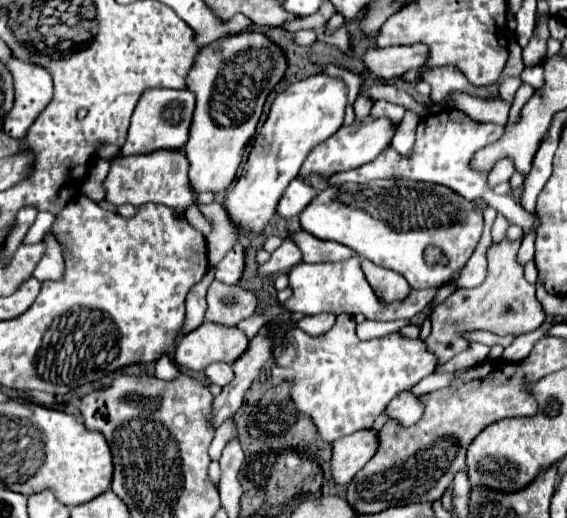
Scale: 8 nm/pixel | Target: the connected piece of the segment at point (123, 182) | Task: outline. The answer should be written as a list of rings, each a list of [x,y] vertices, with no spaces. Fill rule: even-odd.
[[[154,150],[152,154],[140,154],[136,158],[116,158],[108,178],[104,180],[106,200],[120,206],[120,204],[134,204],[142,206],[146,202],[164,204],[184,212],[192,202],[192,188],[188,186],[188,158],[184,158],[184,150]]]

